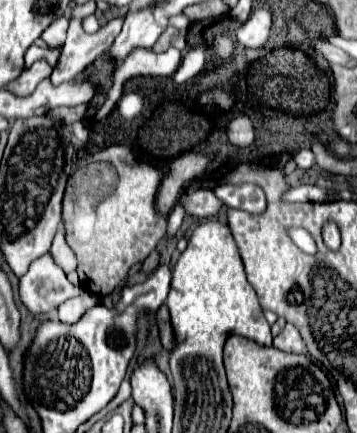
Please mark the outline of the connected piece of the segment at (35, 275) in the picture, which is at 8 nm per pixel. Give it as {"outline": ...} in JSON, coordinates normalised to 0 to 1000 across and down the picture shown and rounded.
{"outline":[[[140,582],[95,600],[84,624],[56,642],[56,693],[90,725],[151,721],[179,693],[213,679],[224,674],[190,651],[179,624]]]}

